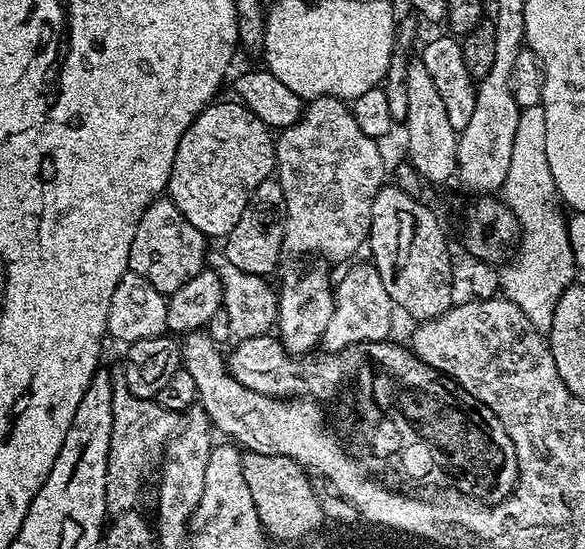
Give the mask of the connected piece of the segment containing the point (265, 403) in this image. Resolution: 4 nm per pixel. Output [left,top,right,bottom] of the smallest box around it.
[180,331,290,452]

